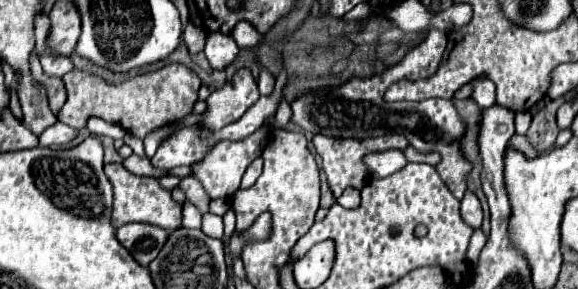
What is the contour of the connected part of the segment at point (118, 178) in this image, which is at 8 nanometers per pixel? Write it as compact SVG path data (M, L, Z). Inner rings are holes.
M106 164L104 172L114 188L114 204L112 204L112 216L110 216L110 222L114 228L128 224L128 222L146 222L146 224L154 224L154 226L160 226L170 232L180 226L182 204L174 202L170 192L160 188L156 178L136 176L132 172L128 172L124 168L124 164Z

